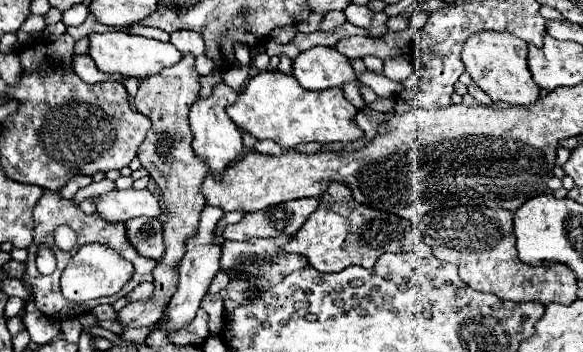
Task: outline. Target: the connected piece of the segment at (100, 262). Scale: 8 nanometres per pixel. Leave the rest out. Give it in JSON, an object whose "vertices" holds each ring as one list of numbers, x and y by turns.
{"vertices":[[99,243,81,245,77,253,69,259,61,275,60,287,63,295,71,301,101,299,101,297,109,297,121,291,121,287,131,279,131,275,133,275,133,265,127,259,119,257,115,249,99,245]]}

